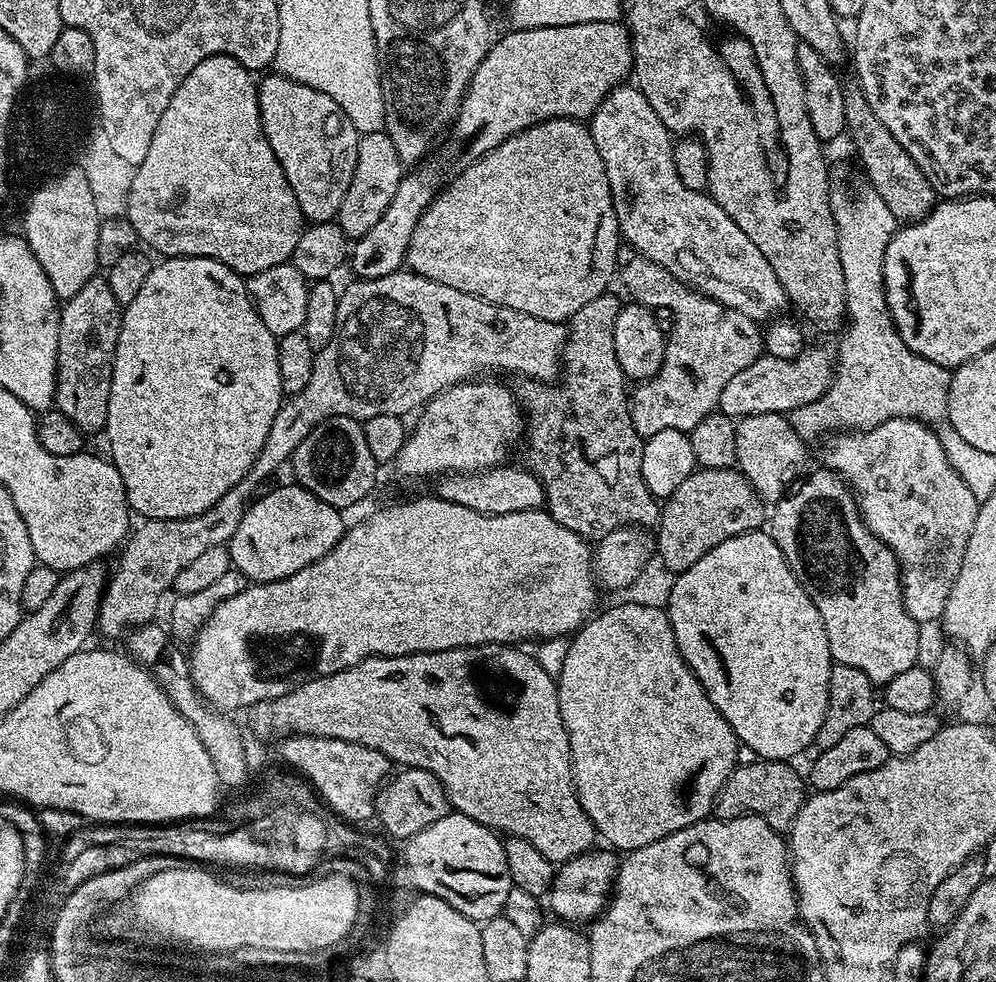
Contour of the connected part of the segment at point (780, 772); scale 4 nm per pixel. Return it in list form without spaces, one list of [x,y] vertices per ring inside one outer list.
[[[753,759],[753,764],[741,763],[730,775],[716,796],[714,812],[721,820],[735,816],[757,816],[762,818],[775,832],[787,833],[792,827],[798,810],[802,810],[806,799],[806,780],[792,769],[791,763],[782,760]]]

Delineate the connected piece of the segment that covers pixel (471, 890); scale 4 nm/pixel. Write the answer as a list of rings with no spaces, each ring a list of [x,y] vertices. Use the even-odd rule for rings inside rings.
[[[452,810],[434,822],[434,826],[426,826],[426,830],[411,836],[403,848],[408,876],[423,895],[442,898],[442,902],[477,922],[503,913],[504,903],[514,885],[510,866],[506,866],[504,840],[493,829]]]

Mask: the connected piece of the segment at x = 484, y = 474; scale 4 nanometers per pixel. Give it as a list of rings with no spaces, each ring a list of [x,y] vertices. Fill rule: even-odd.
[[[527,467],[482,468],[479,472],[454,472],[439,477],[441,500],[454,502],[458,506],[470,506],[470,510],[478,510],[478,514],[501,516],[502,514],[518,514],[519,512],[534,512],[545,507],[544,487],[535,474]]]

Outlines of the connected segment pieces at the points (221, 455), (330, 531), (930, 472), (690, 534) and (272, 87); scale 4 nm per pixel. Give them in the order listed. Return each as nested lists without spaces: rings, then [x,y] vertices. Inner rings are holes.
[[[169,256],[159,262],[153,263],[142,290],[138,290],[134,302],[126,305],[120,317],[116,357],[112,363],[106,437],[108,436],[108,448],[112,451],[112,464],[118,474],[122,474],[129,509],[135,515],[137,512],[144,520],[185,520],[210,510],[210,506],[214,506],[214,502],[218,502],[218,498],[222,498],[226,490],[244,479],[266,442],[266,434],[270,434],[270,426],[274,426],[274,418],[286,399],[286,393],[282,386],[282,374],[278,370],[278,338],[270,330],[266,330],[266,322],[262,322],[262,318],[256,313],[248,296],[245,277],[230,266],[205,256]]]
[[[295,482],[276,488],[261,500],[253,499],[242,522],[238,522],[238,530],[226,545],[231,567],[257,584],[290,578],[290,574],[318,562],[343,538],[346,523],[340,516],[341,509],[322,502],[322,498]]]
[[[890,418],[873,428],[837,435],[835,440],[835,471],[852,489],[864,525],[895,554],[900,564],[904,605],[910,618],[914,618],[917,624],[940,620],[946,610],[946,598],[950,598],[954,578],[958,578],[958,570],[962,570],[962,554],[966,554],[966,542],[970,542],[970,530],[974,530],[980,501],[974,498],[958,470],[950,466],[935,431],[921,420]]]
[[[702,468],[696,471],[663,501],[655,529],[656,551],[672,574],[685,572],[702,554],[714,550],[728,536],[755,532],[766,524],[766,505],[750,486],[744,473],[731,468]]]
[[[279,74],[271,75],[264,81],[261,79],[256,90],[262,130],[270,142],[270,150],[274,150],[274,158],[278,158],[286,174],[286,182],[290,182],[294,190],[294,198],[298,198],[298,206],[302,210],[305,221],[314,224],[335,221],[340,214],[342,198],[346,198],[350,178],[354,178],[361,133],[357,132],[354,122],[346,118],[346,114],[338,106],[338,102],[330,98],[330,94],[322,94],[322,90],[314,90],[314,86],[294,82]]]

